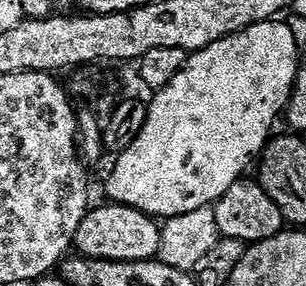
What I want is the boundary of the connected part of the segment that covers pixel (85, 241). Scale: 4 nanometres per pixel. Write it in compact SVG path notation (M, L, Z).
M104 203L98 207L90 208L85 214L83 223L77 232L75 249L82 257L90 257L96 261L152 261L161 252L161 225L148 213L140 213L130 205Z

